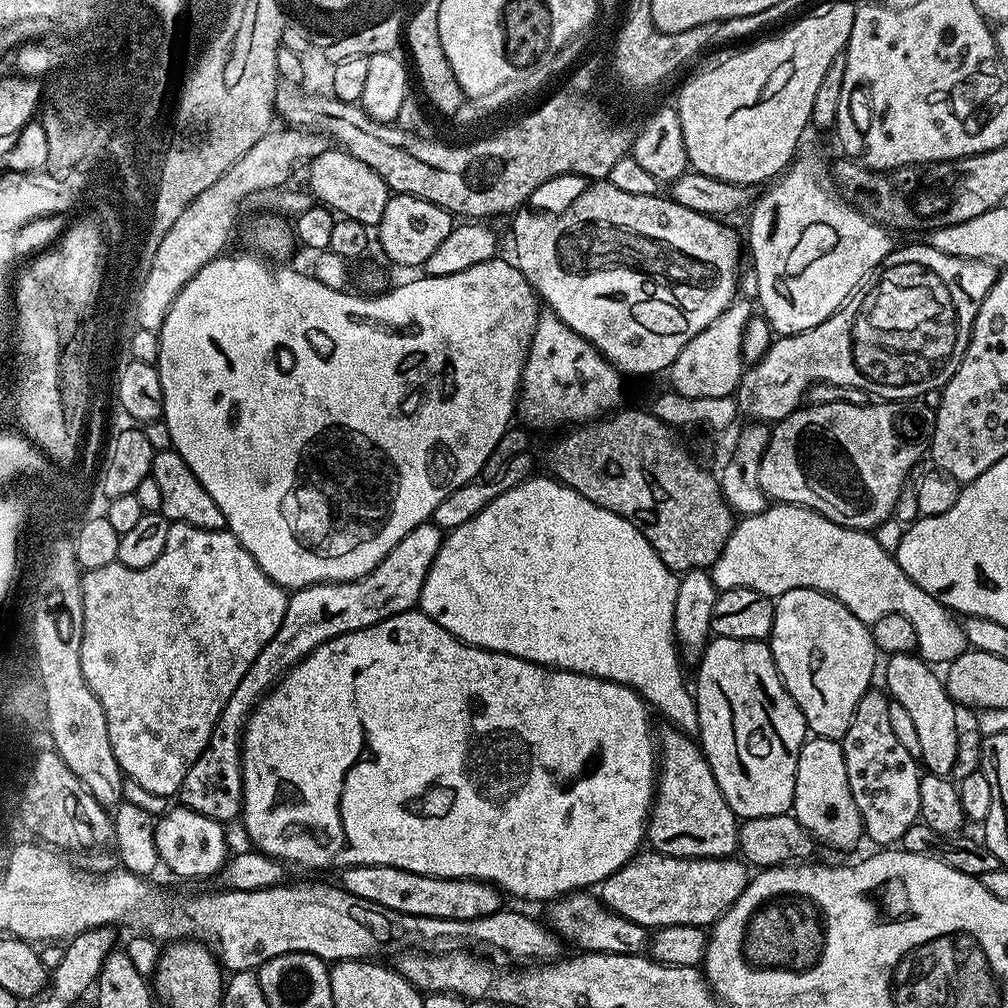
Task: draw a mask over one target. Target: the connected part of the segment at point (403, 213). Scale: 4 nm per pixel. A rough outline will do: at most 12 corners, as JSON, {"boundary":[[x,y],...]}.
{"boundary":[[392,194],[380,248],[419,269],[454,227],[445,208]]}

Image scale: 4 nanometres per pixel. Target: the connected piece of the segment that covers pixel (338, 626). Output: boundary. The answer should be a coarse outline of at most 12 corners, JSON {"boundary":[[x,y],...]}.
{"boundary":[[420,524],[370,574],[295,589],[178,793],[241,815],[252,709],[322,642],[411,612],[442,543]]}

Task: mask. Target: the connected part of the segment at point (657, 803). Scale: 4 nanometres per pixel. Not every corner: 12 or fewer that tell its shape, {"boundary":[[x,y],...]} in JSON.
{"boundary":[[658,736],[655,851],[722,858],[738,817],[699,743]]}

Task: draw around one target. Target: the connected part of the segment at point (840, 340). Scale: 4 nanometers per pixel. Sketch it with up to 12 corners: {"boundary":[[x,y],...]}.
{"boundary":[[897,247],[833,316],[773,339],[739,411],[818,383],[944,389],[997,265]]}

